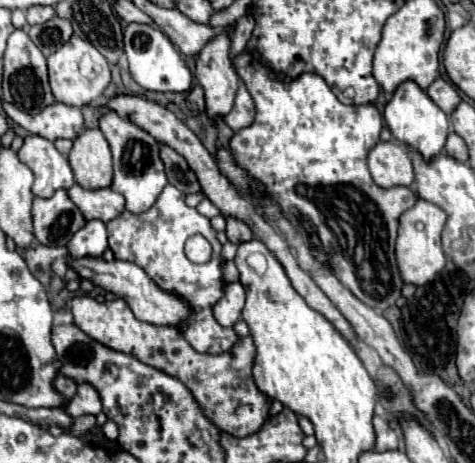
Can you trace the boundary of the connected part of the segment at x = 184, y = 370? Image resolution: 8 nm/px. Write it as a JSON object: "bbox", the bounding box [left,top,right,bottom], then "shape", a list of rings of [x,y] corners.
{"bbox":[70,295,270,437],"shape":[[[76,295],[70,301],[70,311],[74,315],[74,323],[98,343],[114,351],[134,355],[138,361],[180,379],[192,391],[194,399],[204,409],[206,417],[214,425],[218,425],[220,431],[234,437],[246,437],[258,433],[262,423],[266,421],[270,399],[258,391],[252,377],[252,365],[256,355],[252,337],[244,337],[226,353],[204,355],[196,353],[190,347],[190,343],[186,343],[178,327],[156,327],[138,321],[124,299],[98,303],[88,295]]]}

